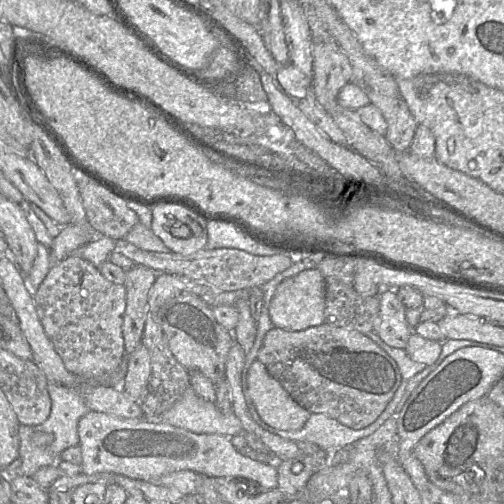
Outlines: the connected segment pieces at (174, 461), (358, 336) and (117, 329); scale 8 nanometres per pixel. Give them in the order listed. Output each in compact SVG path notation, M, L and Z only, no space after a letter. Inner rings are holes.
M92 410L79 420L78 435L78 446L82 452L80 466L84 474L120 474L155 481L171 472L190 470L211 478L250 480L265 490L277 488L278 485L275 466L239 453L231 438L225 435L194 433L168 423L124 419Z
M326 323L301 331L272 328L263 339L257 360L310 413L326 414L355 430L380 416L403 379L395 360L373 340L356 330Z
M68 256L52 266L33 298L44 331L70 373L87 384L111 387L113 382L121 381L125 284L107 280L97 267L81 257Z

